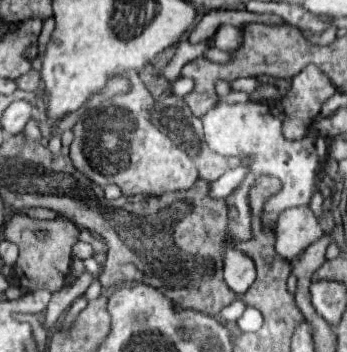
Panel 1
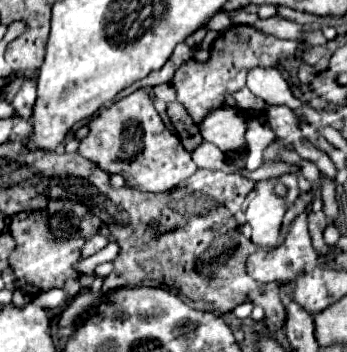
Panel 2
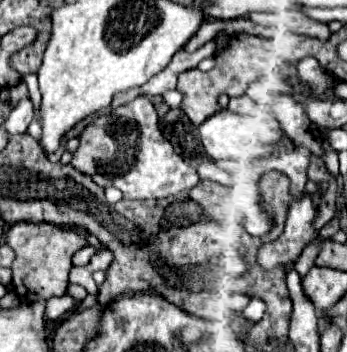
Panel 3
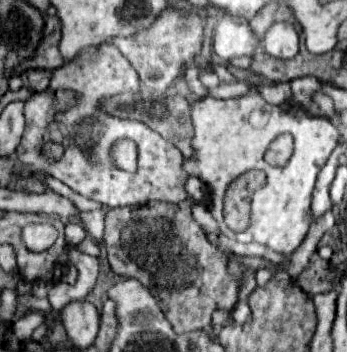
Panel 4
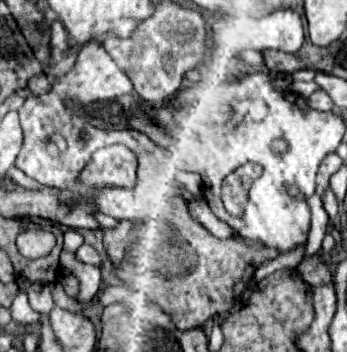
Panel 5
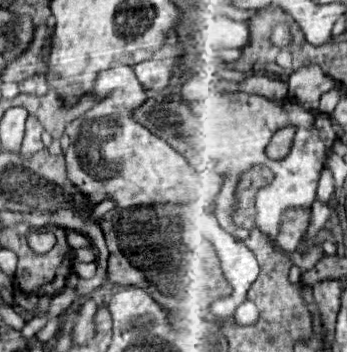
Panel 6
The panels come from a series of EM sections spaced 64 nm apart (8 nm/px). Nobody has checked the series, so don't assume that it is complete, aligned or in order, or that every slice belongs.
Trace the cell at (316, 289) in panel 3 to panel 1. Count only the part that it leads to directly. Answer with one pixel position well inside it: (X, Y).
(330, 299)

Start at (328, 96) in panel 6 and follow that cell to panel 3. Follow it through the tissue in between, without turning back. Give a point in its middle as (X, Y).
(345, 92)

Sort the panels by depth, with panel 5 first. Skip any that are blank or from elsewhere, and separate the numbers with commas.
5, 4, 6, 1, 3, 2

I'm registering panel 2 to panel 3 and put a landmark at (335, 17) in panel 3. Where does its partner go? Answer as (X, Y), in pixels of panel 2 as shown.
(334, 25)

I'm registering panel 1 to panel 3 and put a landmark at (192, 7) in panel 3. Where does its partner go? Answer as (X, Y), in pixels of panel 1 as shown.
(193, 0)

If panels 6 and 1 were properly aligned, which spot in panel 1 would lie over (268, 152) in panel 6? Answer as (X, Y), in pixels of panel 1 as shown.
(268, 158)

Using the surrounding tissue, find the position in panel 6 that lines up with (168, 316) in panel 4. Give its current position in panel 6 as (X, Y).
(169, 322)

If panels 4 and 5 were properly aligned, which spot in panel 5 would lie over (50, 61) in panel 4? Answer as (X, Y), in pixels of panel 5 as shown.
(48, 69)

